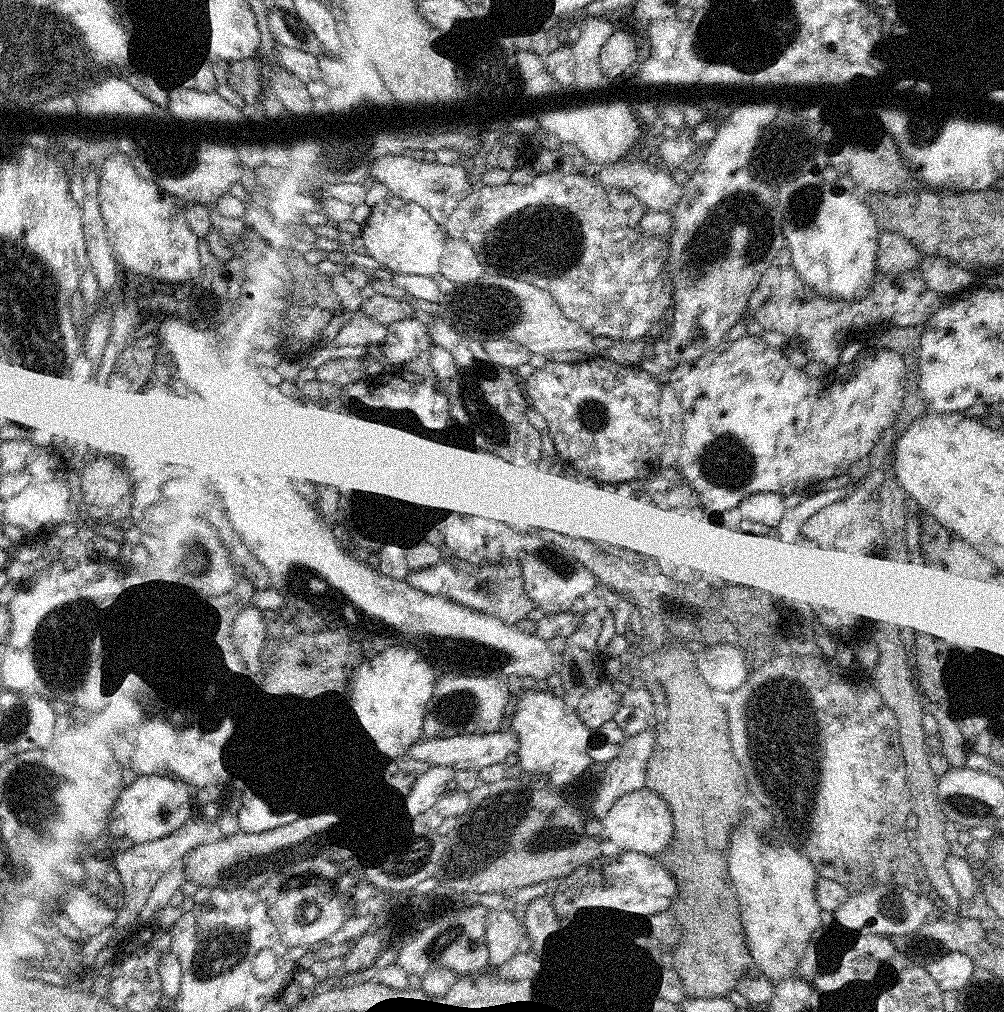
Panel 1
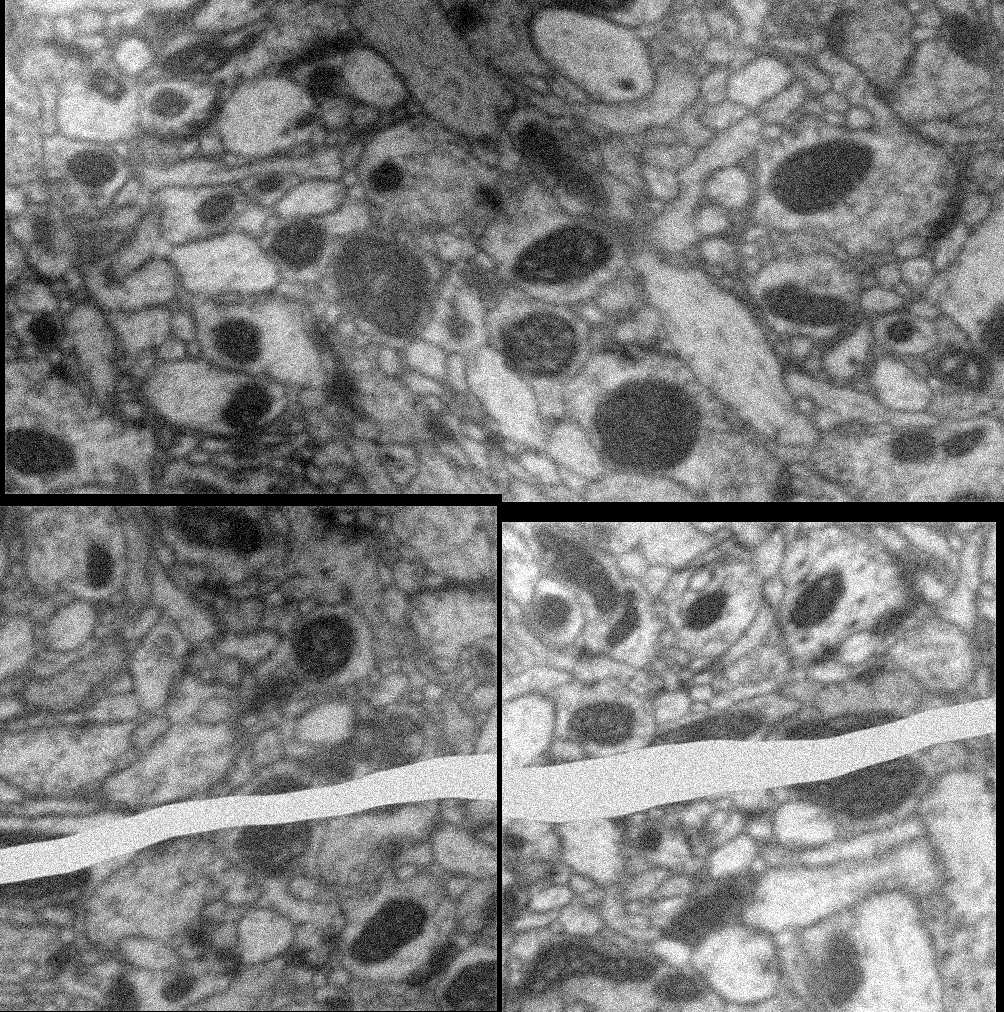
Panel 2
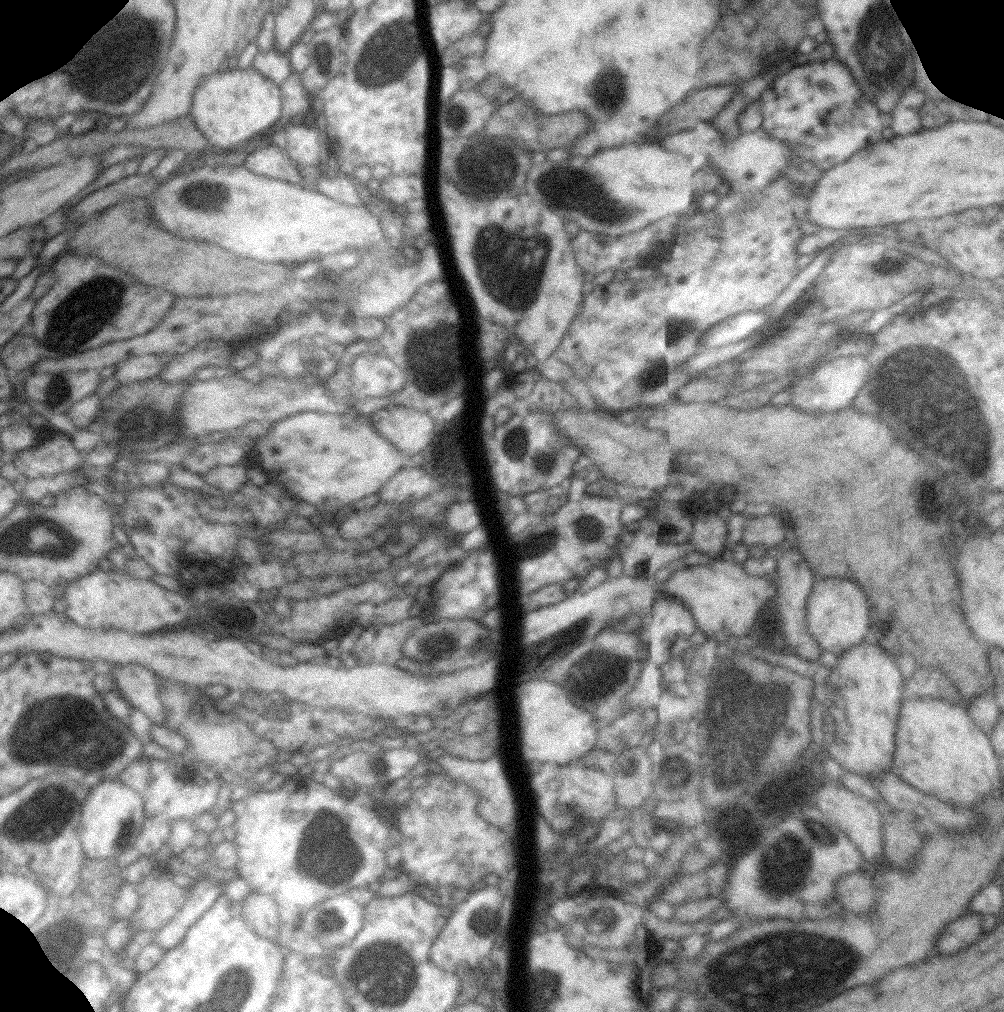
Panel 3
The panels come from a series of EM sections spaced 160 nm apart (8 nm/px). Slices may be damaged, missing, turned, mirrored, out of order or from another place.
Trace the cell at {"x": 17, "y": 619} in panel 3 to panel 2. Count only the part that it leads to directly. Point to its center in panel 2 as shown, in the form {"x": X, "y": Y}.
{"x": 145, "y": 329}

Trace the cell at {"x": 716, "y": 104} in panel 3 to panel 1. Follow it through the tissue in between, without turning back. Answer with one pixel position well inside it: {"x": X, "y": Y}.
{"x": 895, "y": 254}

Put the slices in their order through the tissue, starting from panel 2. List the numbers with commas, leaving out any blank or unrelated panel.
2, 1, 3

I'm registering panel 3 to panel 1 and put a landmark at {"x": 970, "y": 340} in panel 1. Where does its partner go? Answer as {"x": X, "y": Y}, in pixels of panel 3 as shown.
{"x": 811, "y": 110}

